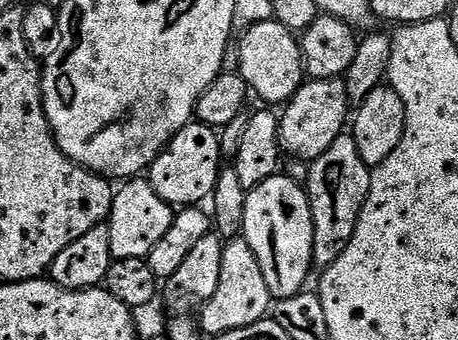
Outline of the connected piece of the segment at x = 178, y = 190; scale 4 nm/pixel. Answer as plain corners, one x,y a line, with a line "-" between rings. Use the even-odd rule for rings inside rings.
189,123
158,154
150,170
150,180
154,191
162,195
166,204
173,207
196,207
211,198
220,178
221,168
220,133
208,125

